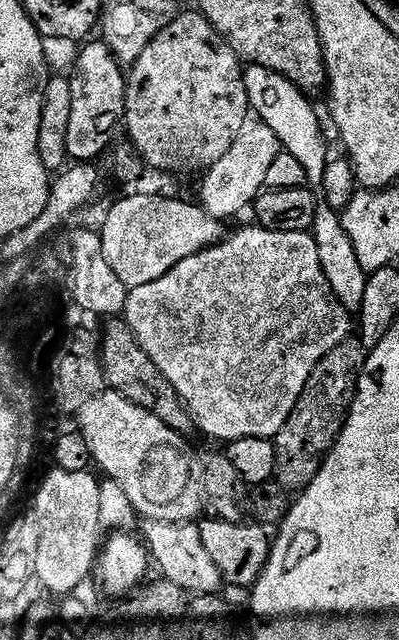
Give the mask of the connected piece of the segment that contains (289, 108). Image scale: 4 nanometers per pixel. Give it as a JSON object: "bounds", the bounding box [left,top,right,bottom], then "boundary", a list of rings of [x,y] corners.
{"bounds":[244,67,331,187],"boundary":[[[249,67],[244,70],[244,75],[250,110],[263,123],[267,123],[271,131],[275,131],[282,150],[295,155],[295,160],[303,166],[306,182],[310,186],[321,187],[324,183],[324,171],[327,170],[331,160],[331,153],[328,143],[325,142],[325,133],[321,130],[321,121],[317,118],[312,103],[309,102],[312,100],[282,73]]]}

